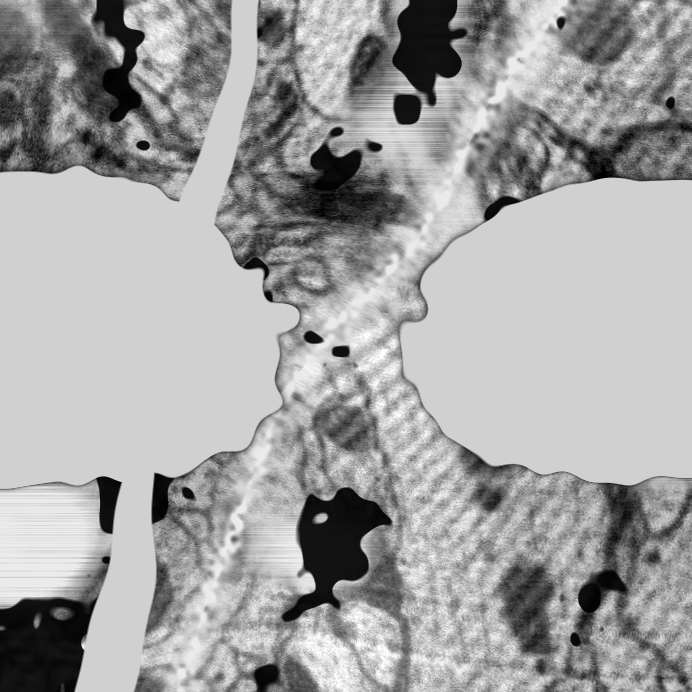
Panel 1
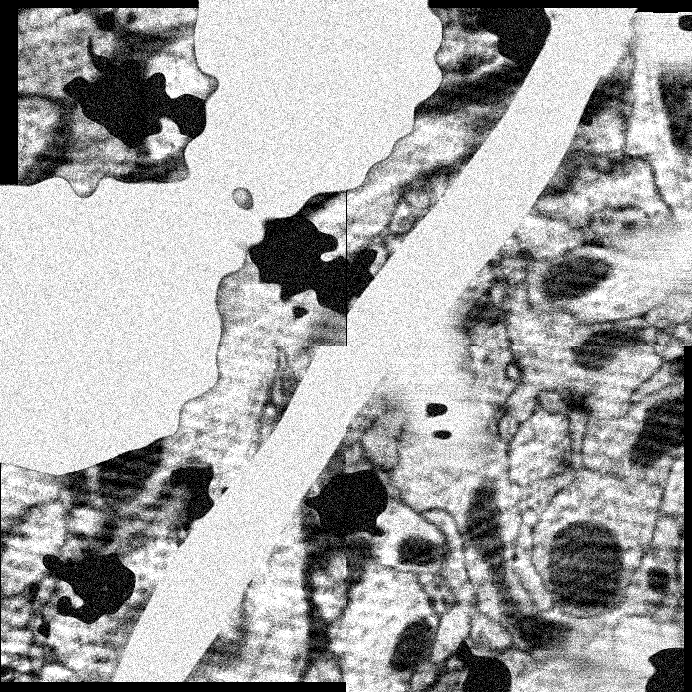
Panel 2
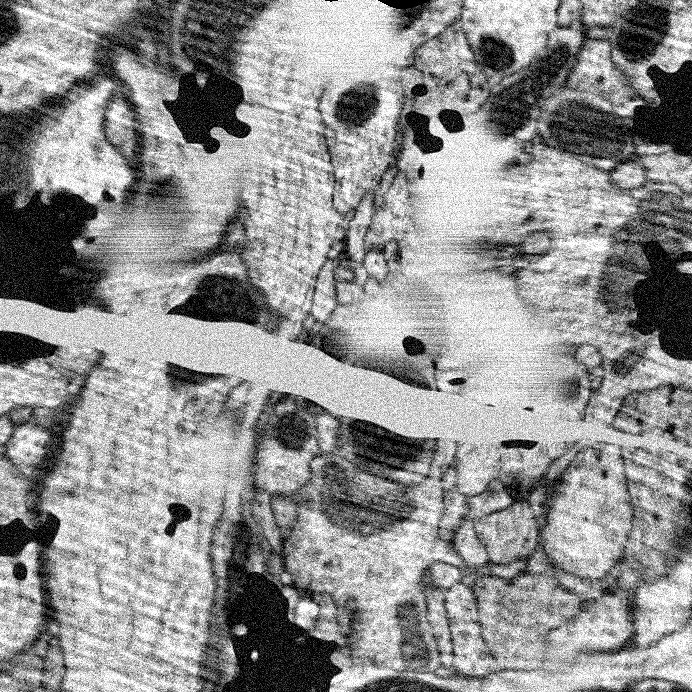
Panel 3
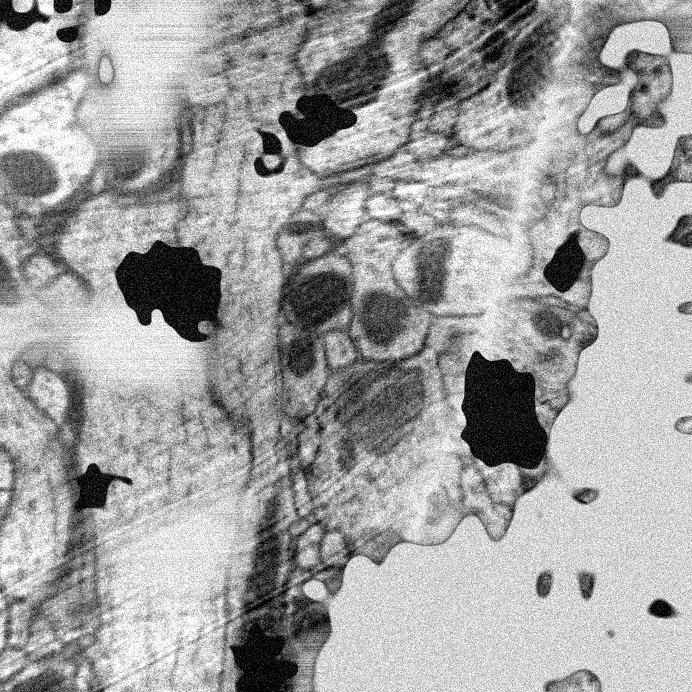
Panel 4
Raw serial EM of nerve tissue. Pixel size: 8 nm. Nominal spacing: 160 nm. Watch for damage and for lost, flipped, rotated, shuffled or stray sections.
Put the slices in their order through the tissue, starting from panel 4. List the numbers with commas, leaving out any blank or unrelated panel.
4, 3, 1, 2

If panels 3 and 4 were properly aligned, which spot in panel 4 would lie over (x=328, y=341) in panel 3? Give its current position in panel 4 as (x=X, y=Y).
(x=312, y=291)

